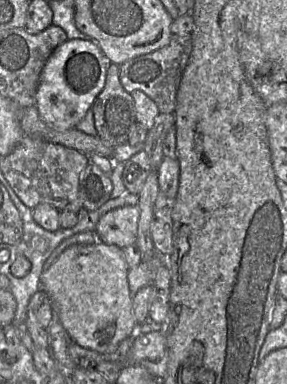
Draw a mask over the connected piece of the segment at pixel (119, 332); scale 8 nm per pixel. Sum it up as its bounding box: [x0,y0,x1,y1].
[40,241,140,355]

